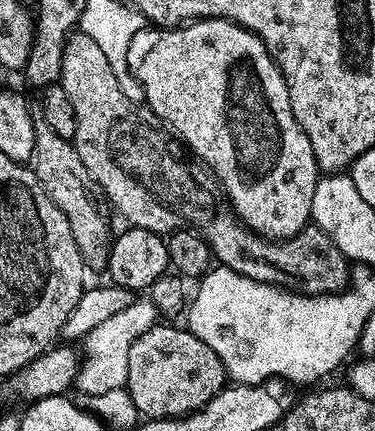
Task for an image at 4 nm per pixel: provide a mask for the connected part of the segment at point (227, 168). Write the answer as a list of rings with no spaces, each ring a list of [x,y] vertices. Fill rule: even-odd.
[[[196,21],[188,23],[178,29],[162,34],[164,37],[147,53],[147,58],[137,65],[137,76],[143,85],[146,104],[160,121],[166,123],[176,134],[183,136],[183,141],[215,172],[217,180],[223,184],[227,192],[230,208],[234,210],[240,221],[251,229],[258,237],[266,237],[269,241],[290,241],[302,229],[312,224],[313,195],[317,195],[317,187],[321,180],[321,170],[317,159],[313,155],[313,143],[303,134],[303,128],[297,123],[293,115],[293,103],[289,99],[289,87],[283,78],[283,71],[277,62],[271,58],[271,52],[265,43],[255,33],[242,29],[232,21]]]

